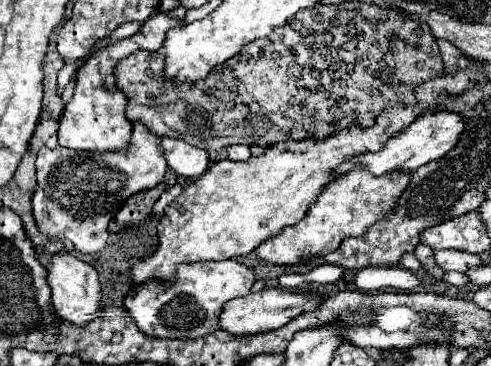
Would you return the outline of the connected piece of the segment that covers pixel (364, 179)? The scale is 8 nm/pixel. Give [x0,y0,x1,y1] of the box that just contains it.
[255,167,411,265]

